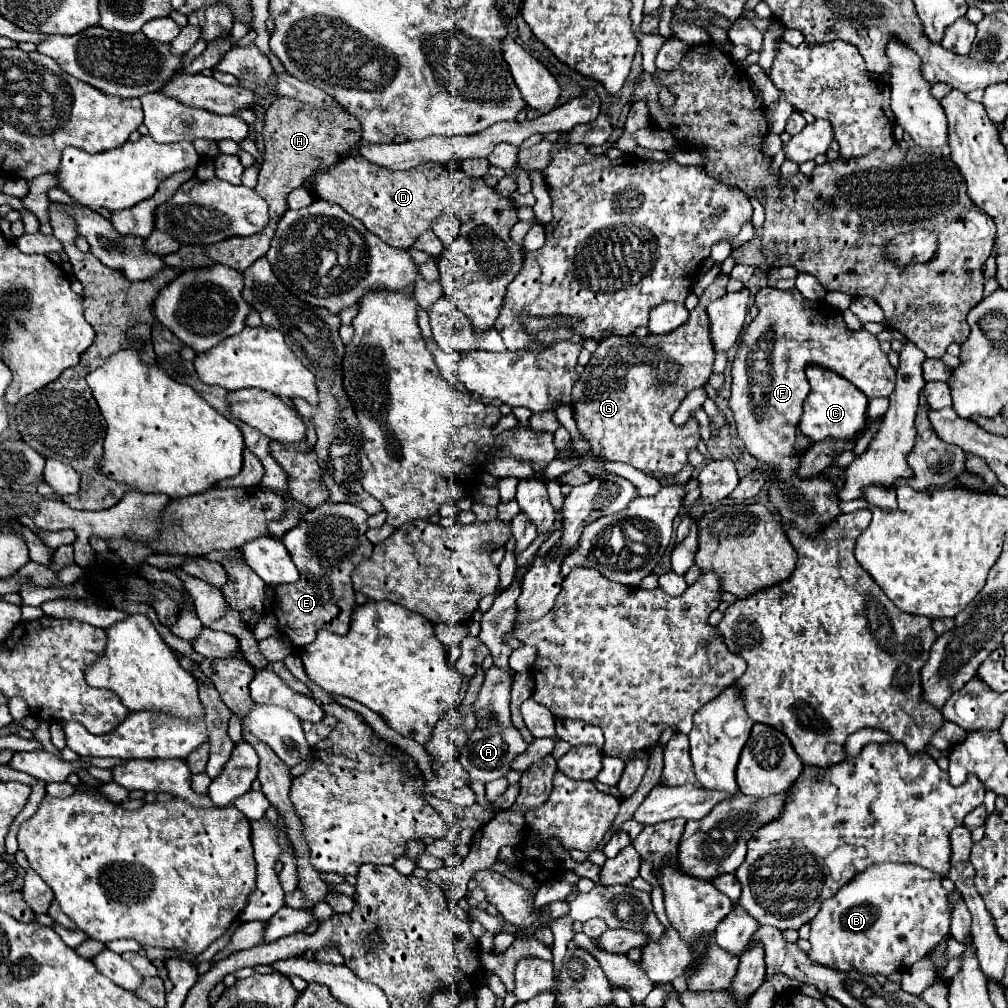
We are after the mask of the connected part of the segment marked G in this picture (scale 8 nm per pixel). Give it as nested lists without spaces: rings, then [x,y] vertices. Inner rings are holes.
[[[719,273],[717,279],[705,289],[699,299],[699,305],[689,313],[685,327],[671,331],[669,335],[653,335],[647,337],[617,337],[611,335],[599,343],[597,351],[591,355],[591,361],[585,365],[579,381],[573,387],[573,415],[579,431],[591,443],[591,457],[585,457],[581,465],[585,471],[595,471],[597,477],[603,475],[603,461],[621,461],[633,465],[635,469],[653,471],[661,475],[675,475],[687,463],[687,453],[697,447],[699,441],[699,423],[689,419],[683,427],[671,423],[671,415],[677,411],[687,391],[701,387],[707,383],[713,373],[713,343],[709,337],[709,317],[707,305],[727,293],[729,275]]]

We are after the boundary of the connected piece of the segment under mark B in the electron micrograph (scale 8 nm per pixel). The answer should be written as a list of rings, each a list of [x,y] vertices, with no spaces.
[[[877,863],[877,867],[867,867],[833,895],[833,899],[825,901],[825,907],[811,921],[811,953],[809,957],[823,967],[833,967],[835,971],[861,971],[863,975],[891,975],[893,971],[901,971],[911,967],[915,961],[923,959],[937,947],[947,935],[951,925],[951,909],[949,909],[949,893],[941,885],[941,877],[925,867],[917,867],[913,863]]]

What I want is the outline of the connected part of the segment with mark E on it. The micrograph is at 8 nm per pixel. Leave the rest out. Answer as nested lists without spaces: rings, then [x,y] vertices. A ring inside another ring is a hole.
[[[325,501],[325,503],[317,505],[315,509],[307,511],[303,515],[301,523],[297,527],[293,527],[293,531],[287,531],[283,535],[281,541],[285,543],[287,551],[293,557],[293,563],[299,569],[299,581],[291,583],[291,585],[277,585],[273,605],[277,605],[275,615],[277,615],[277,621],[281,621],[281,631],[291,639],[291,643],[295,647],[303,647],[303,645],[311,643],[319,629],[347,635],[351,611],[357,605],[353,585],[351,585],[351,571],[357,567],[357,563],[367,559],[373,551],[371,541],[365,537],[365,531],[369,529],[367,517],[369,515],[353,503],[329,503],[329,501]]]

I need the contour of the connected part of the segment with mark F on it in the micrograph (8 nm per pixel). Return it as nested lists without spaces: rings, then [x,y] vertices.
[[[771,287],[761,289],[757,293],[755,301],[759,307],[759,315],[741,333],[737,355],[733,359],[733,369],[731,369],[733,381],[731,381],[729,407],[733,411],[733,417],[737,423],[739,439],[743,441],[747,451],[767,467],[769,479],[777,479],[777,481],[769,481],[767,495],[769,495],[769,501],[773,503],[773,507],[779,511],[781,523],[793,525],[799,531],[803,531],[805,535],[813,535],[813,533],[817,535],[817,531],[821,531],[821,527],[827,527],[831,523],[831,519],[837,519],[837,515],[843,515],[843,511],[839,509],[837,487],[833,481],[829,481],[821,475],[807,477],[807,479],[797,475],[801,457],[795,453],[795,431],[797,431],[799,417],[803,413],[803,401],[809,395],[805,367],[815,363],[815,365],[821,365],[825,369],[839,373],[841,377],[851,381],[855,387],[859,387],[867,395],[867,399],[889,397],[893,393],[895,369],[889,365],[887,355],[881,351],[875,335],[871,335],[865,329],[851,331],[845,325],[843,315],[839,311],[831,309],[823,301],[807,303],[799,291],[777,291]]]

